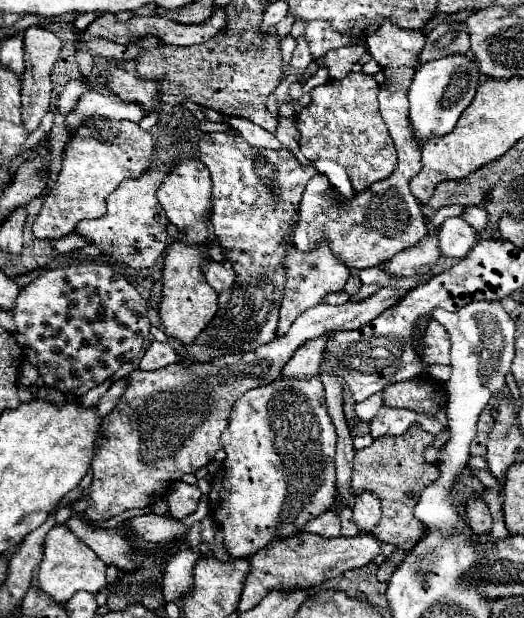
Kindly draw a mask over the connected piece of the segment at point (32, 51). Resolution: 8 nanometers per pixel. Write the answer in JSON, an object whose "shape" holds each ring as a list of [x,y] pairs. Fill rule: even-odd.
{"shape":[[[40,26],[26,28],[22,32],[22,36],[24,36],[24,60],[26,60],[26,70],[22,76],[22,120],[24,120],[26,128],[30,128],[30,132],[34,132],[40,126],[40,120],[50,106],[50,92],[52,92],[50,72],[52,72],[52,66],[58,58],[62,44],[52,32],[48,32]]]}

